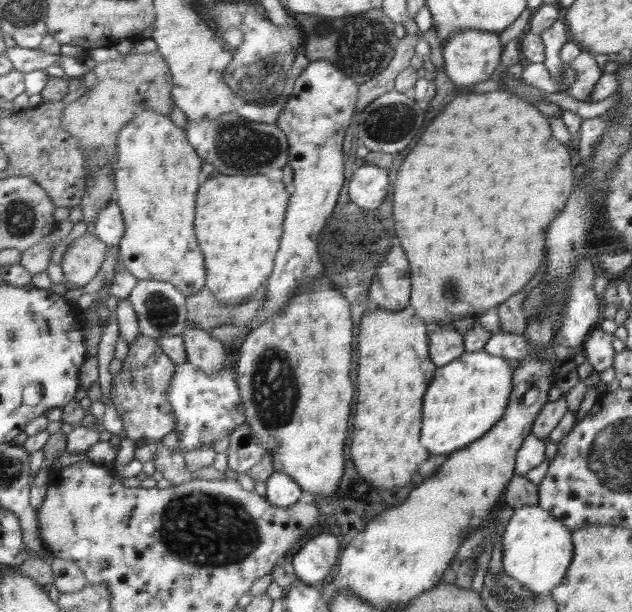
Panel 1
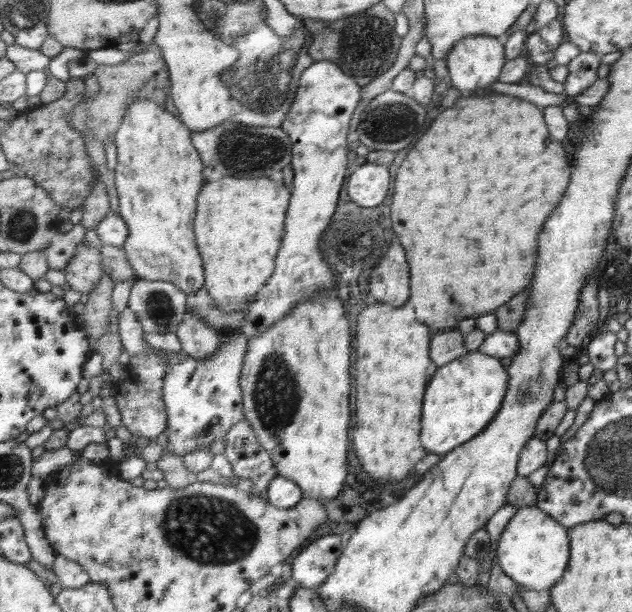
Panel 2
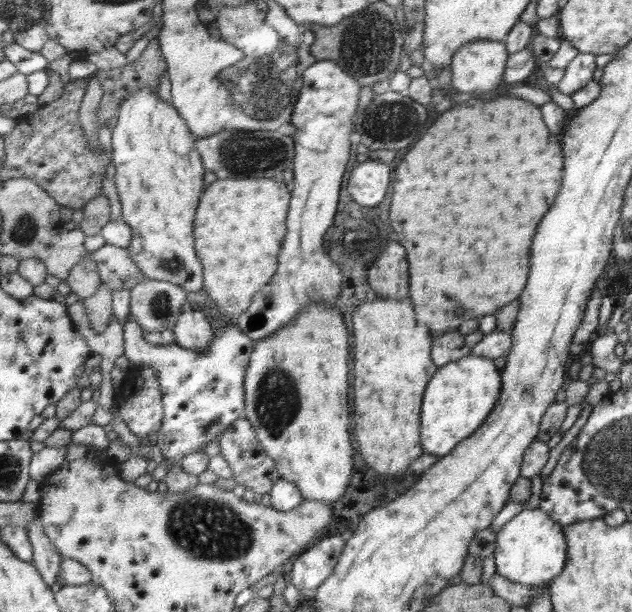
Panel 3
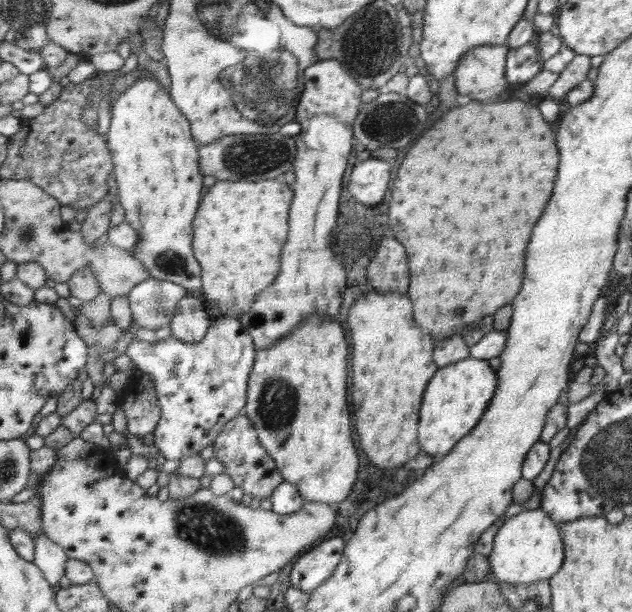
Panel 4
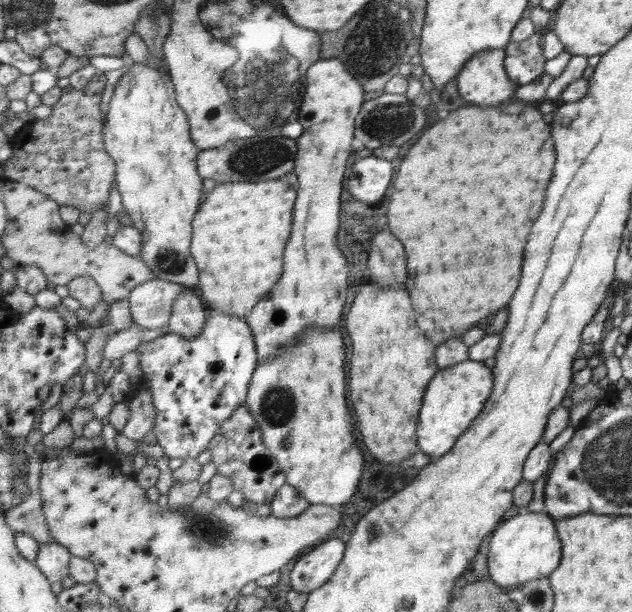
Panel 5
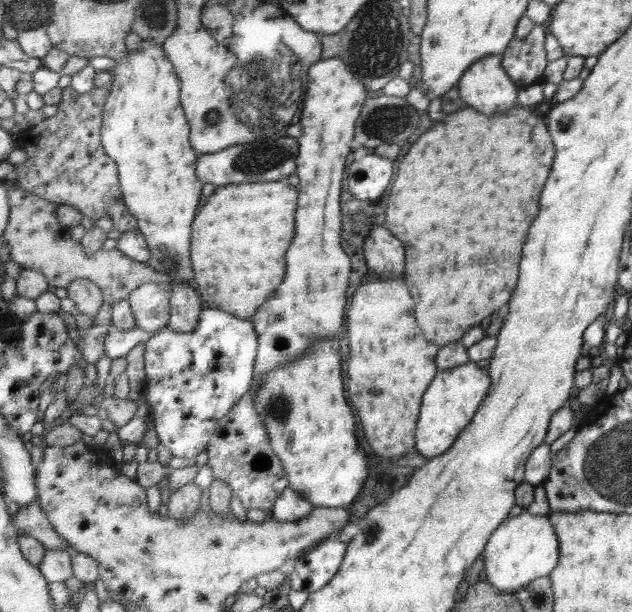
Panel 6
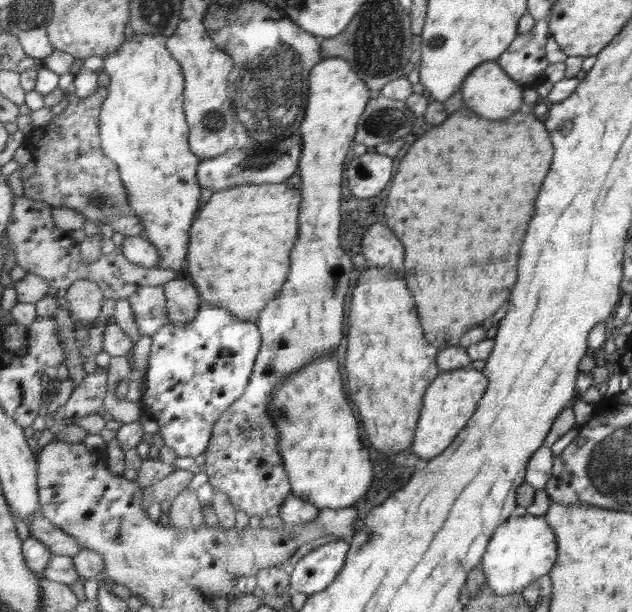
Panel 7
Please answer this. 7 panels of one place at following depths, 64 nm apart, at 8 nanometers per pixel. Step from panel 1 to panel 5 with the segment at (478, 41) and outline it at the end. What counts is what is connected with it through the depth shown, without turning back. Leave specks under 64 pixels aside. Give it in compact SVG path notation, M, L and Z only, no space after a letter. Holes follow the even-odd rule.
M505 49L475 54L462 69L457 89L465 102L476 106L500 106L514 96L514 86L505 69Z

